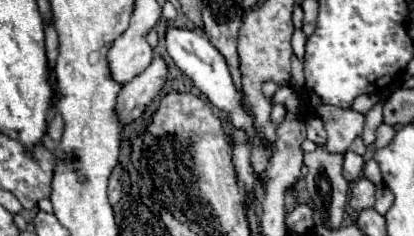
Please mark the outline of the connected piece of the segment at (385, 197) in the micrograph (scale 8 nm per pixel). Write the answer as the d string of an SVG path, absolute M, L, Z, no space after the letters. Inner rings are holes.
M384 185L384 187L378 187L378 191L376 191L376 205L374 205L374 209L380 213L380 215L386 215L388 213L388 209L392 207L392 201L394 199L394 195L390 193L390 189Z

